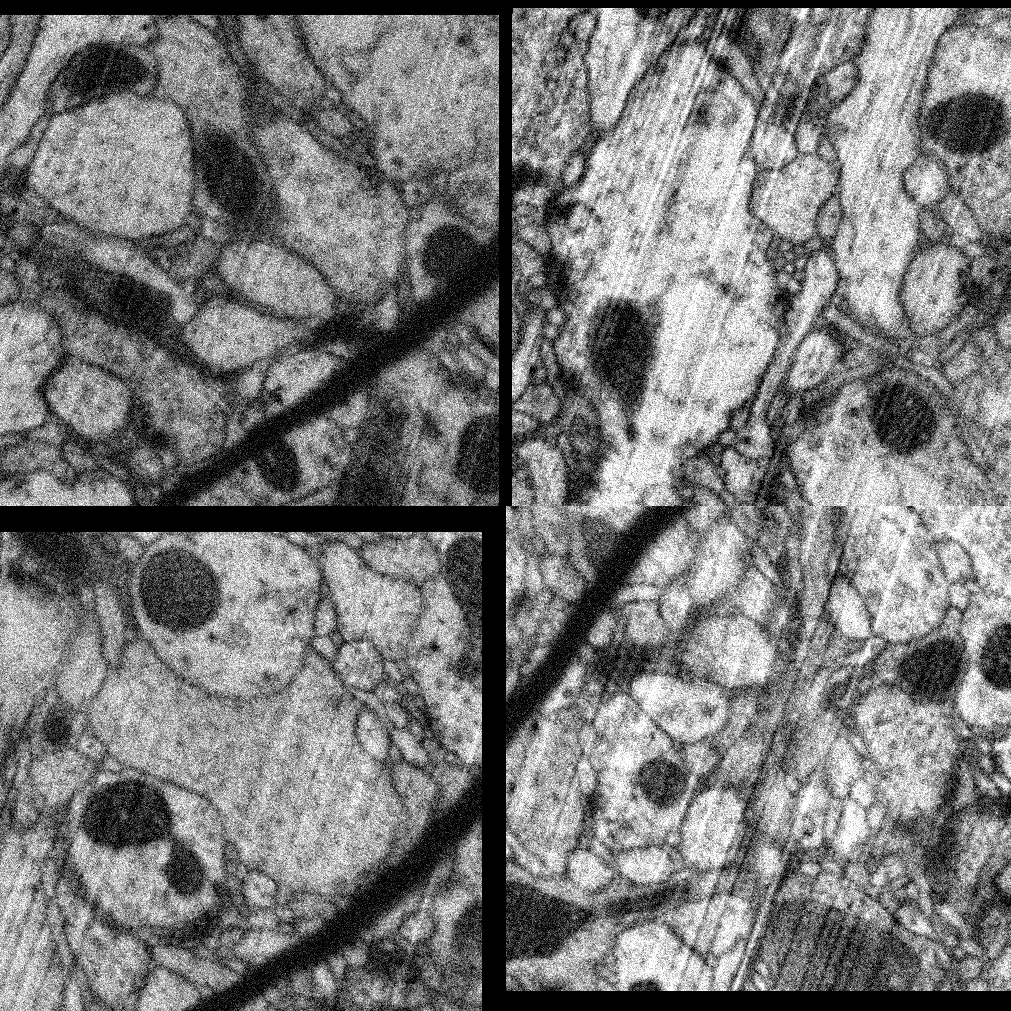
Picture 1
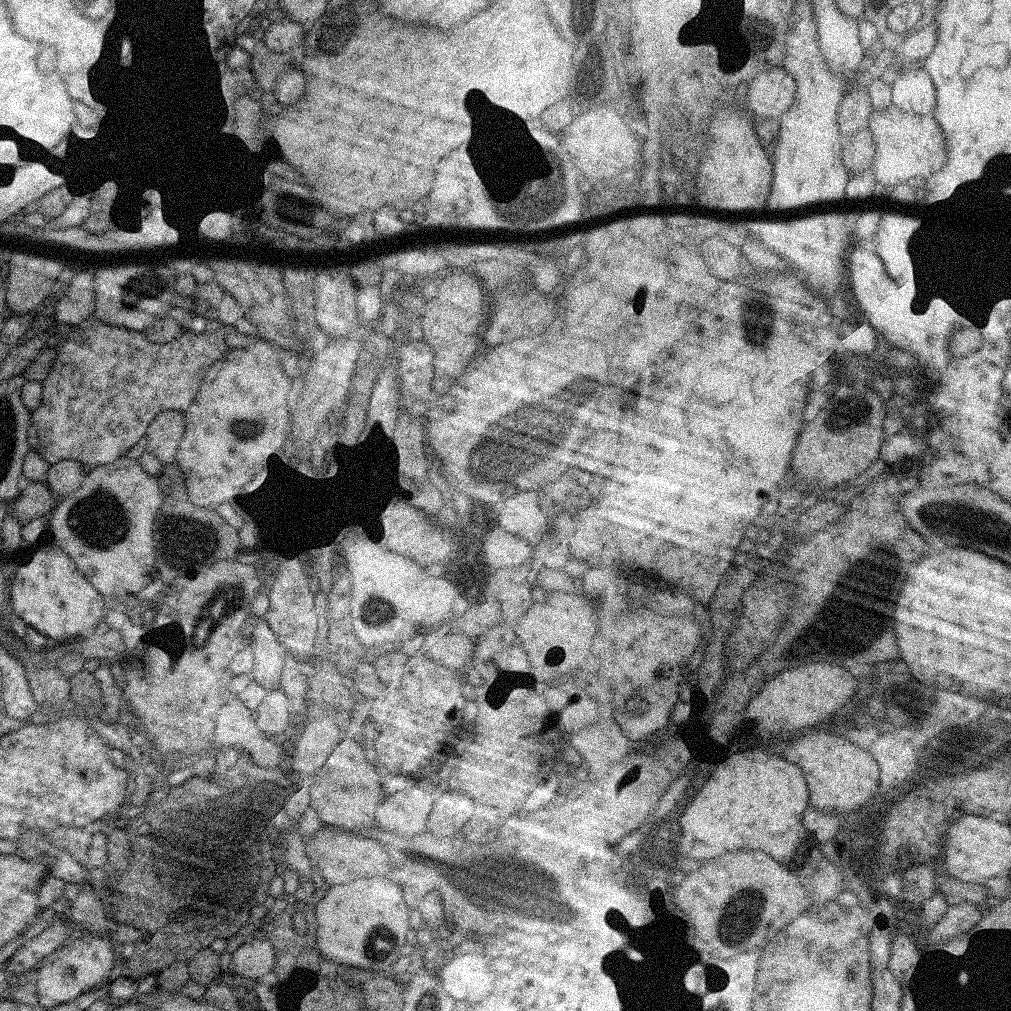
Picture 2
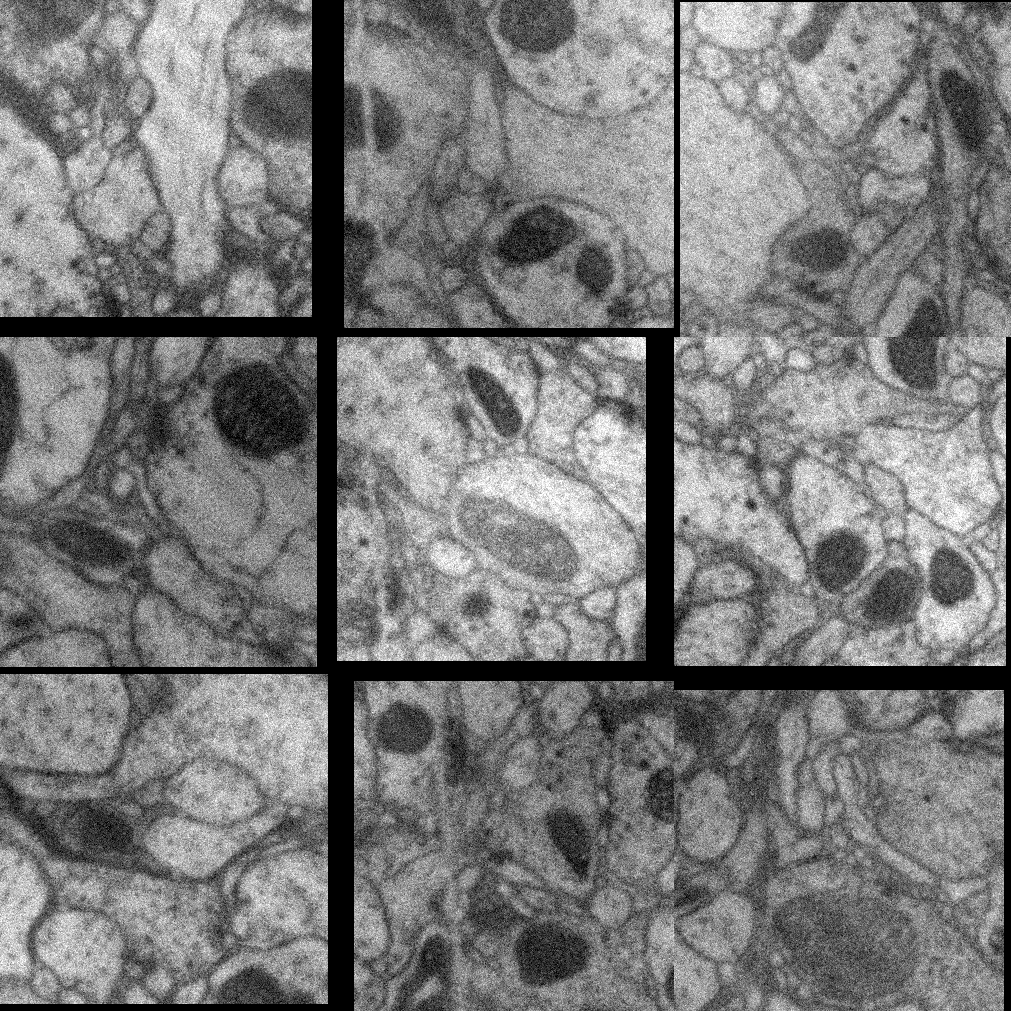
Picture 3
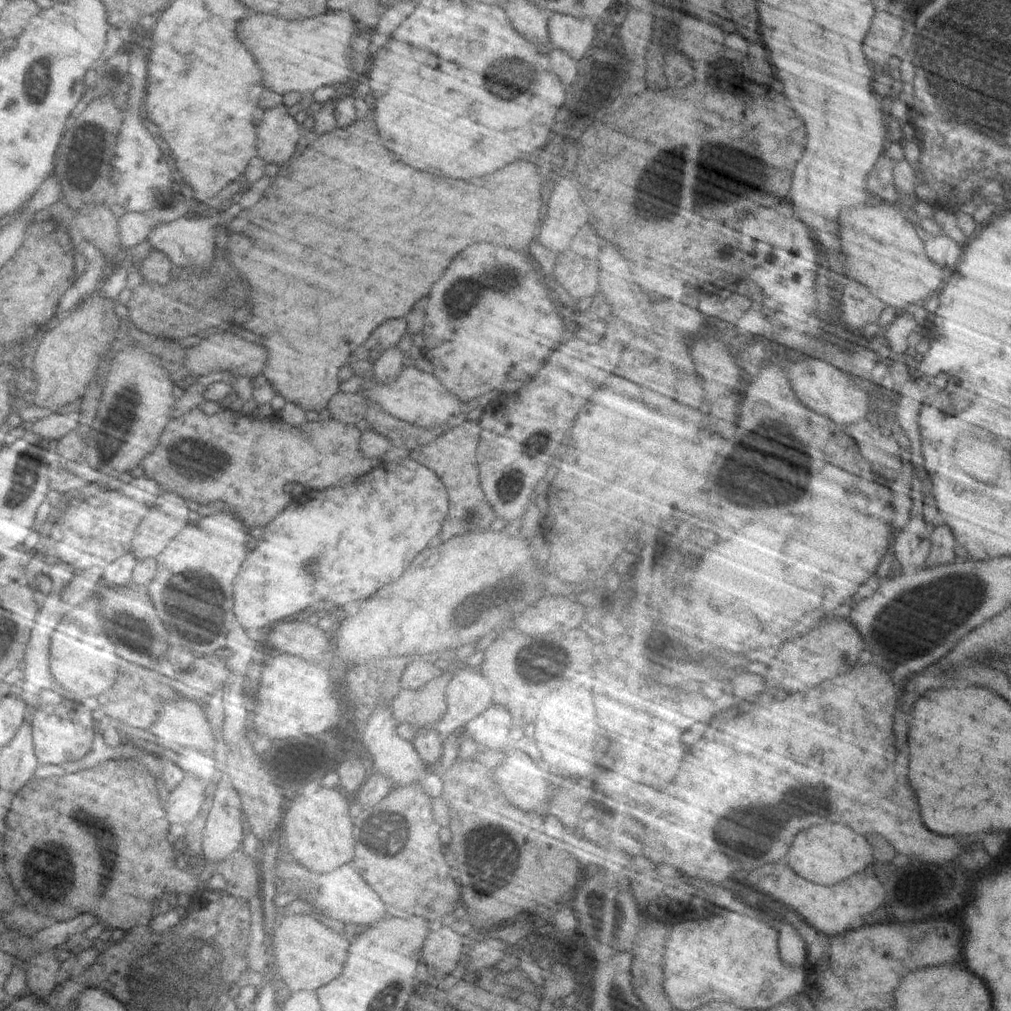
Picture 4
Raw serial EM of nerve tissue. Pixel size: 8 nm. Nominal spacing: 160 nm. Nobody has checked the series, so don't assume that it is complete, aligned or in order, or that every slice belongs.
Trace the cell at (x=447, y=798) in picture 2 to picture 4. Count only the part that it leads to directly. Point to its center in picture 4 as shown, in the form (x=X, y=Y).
(x=441, y=950)

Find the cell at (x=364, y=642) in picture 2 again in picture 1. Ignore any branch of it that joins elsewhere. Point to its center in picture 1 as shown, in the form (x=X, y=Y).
(x=689, y=712)

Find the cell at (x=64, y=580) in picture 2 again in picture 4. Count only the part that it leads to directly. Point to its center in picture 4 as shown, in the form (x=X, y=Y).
(x=64, y=734)

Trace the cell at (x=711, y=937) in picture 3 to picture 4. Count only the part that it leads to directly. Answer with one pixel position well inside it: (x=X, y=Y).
(x=303, y=954)

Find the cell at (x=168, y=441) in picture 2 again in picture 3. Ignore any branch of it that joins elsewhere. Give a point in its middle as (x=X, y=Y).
(x=887, y=490)

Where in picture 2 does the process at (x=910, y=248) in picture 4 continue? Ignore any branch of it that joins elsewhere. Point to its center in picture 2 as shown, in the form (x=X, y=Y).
(x=906, y=146)

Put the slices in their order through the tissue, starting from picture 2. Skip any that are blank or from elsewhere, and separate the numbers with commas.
2, 1, 3, 4

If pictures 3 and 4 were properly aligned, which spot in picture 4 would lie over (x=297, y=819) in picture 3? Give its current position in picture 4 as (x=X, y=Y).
(x=736, y=875)

